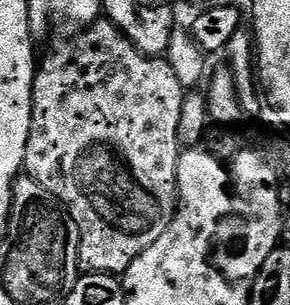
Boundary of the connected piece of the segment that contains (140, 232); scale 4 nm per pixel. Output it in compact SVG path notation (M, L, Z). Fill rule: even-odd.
M99 18L86 28L81 28L69 40L60 40L48 53L43 53L36 69L36 77L32 83L32 117L30 118L30 138L26 142L23 171L27 179L38 182L49 194L60 202L61 208L68 213L70 219L80 231L80 266L88 274L123 274L158 238L162 238L164 231L172 224L172 217L176 214L178 197L176 195L176 167L182 151L178 140L178 122L182 115L186 86L178 80L167 59L158 56L142 54L118 30L118 26L111 24L106 18Z

